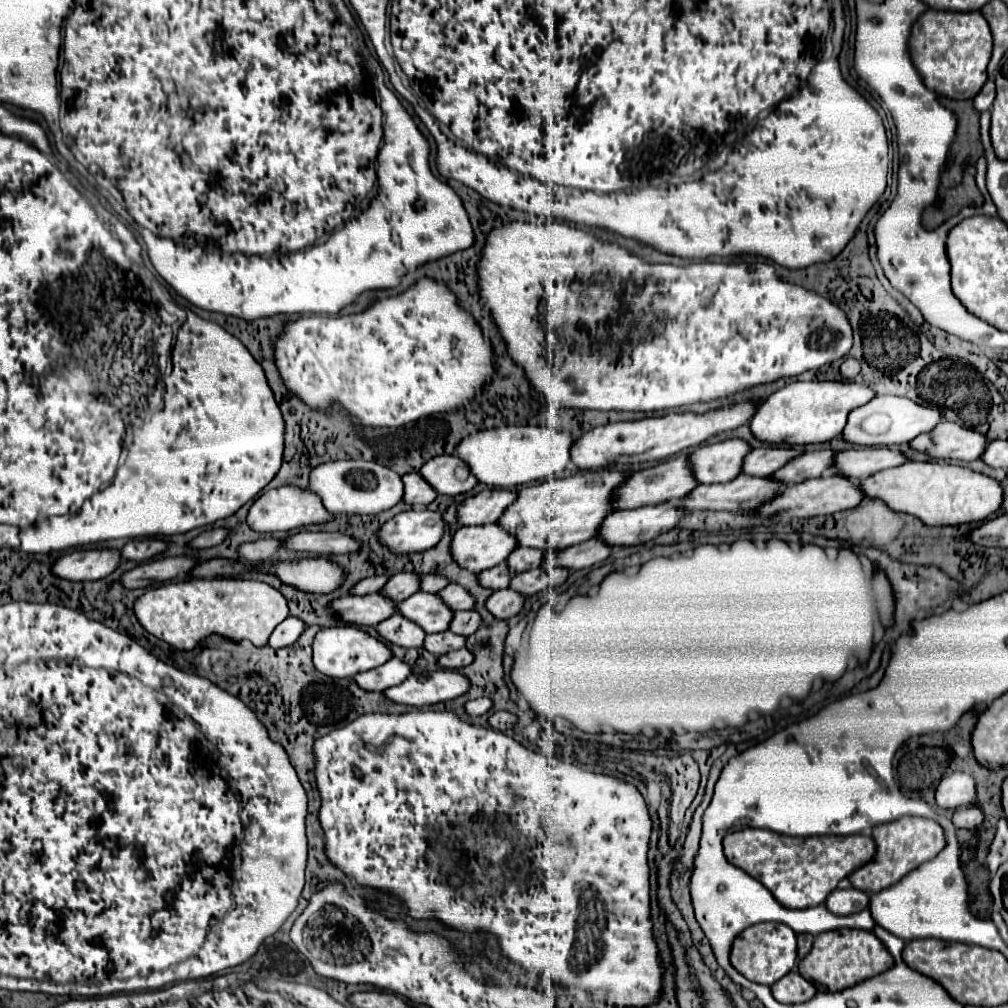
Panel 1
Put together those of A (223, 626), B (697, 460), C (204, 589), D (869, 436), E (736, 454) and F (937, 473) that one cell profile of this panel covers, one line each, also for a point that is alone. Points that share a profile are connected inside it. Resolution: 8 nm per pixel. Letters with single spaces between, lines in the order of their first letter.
A C
B E
D
F

